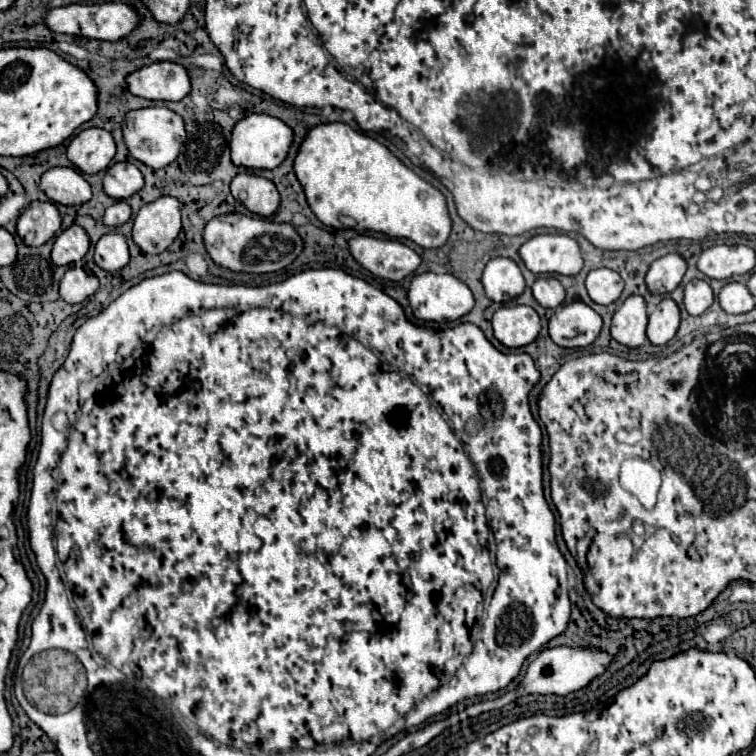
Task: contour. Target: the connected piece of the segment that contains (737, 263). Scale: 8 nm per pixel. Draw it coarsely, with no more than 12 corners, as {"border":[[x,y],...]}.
{"border":[[711,246],[697,260],[699,272],[729,280],[751,272],[749,246]]}

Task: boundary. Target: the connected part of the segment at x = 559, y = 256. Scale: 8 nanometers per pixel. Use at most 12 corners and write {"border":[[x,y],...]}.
{"border":[[537,234],[519,248],[535,274],[573,276],[583,268],[567,234]]}

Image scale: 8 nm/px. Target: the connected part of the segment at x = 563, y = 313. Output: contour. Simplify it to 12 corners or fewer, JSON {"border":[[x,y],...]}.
{"border":[[583,302],[561,304],[549,336],[563,348],[597,340],[601,316]]}

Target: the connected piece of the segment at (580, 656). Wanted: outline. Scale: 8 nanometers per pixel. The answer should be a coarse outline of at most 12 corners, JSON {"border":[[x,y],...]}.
{"border":[[545,648],[529,664],[521,694],[585,688],[611,662],[607,652]]}

